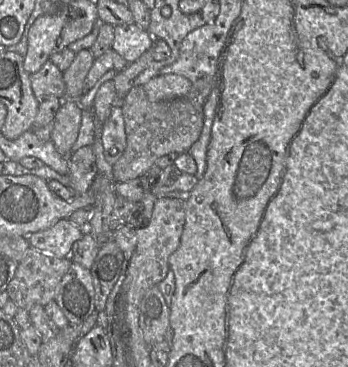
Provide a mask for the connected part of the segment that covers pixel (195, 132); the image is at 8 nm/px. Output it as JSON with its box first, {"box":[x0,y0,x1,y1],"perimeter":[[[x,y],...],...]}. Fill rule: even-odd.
{"box":[112,76,215,183],"perimeter":[[[204,76],[192,83],[185,96],[165,101],[150,101],[144,87],[134,85],[120,106],[127,143],[121,157],[112,166],[114,182],[125,183],[145,175],[163,156],[188,152],[201,134],[204,123],[203,107],[214,85],[215,76]]]}

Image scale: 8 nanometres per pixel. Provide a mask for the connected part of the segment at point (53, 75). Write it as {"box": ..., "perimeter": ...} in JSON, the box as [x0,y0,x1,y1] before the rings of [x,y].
{"box":[30,60,66,103],"perimeter":[[[50,60],[39,71],[30,74],[30,82],[39,103],[48,97],[66,98],[63,72]]]}

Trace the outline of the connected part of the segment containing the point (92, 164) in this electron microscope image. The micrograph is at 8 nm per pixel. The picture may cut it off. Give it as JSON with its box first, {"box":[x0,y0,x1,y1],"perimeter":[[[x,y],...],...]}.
{"box":[68,146,98,194],"perimeter":[[[85,146],[68,157],[69,181],[75,194],[87,192],[98,175],[96,158],[92,146]]]}

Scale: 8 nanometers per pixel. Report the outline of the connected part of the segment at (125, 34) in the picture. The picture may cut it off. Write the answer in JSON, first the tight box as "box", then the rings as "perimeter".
{"box":[111,23,155,64],"perimeter":[[[136,23],[115,25],[114,35],[111,49],[119,53],[129,64],[150,50],[155,40],[147,30]]]}

